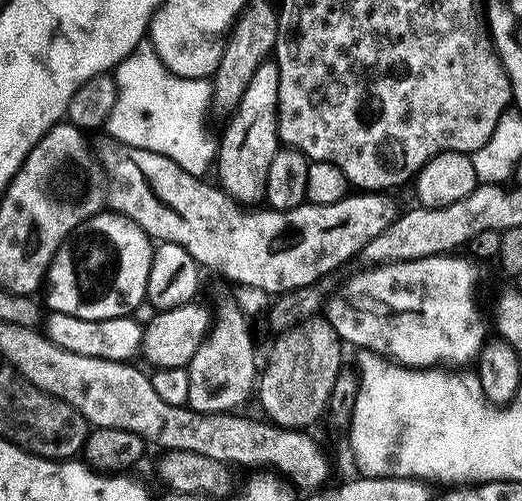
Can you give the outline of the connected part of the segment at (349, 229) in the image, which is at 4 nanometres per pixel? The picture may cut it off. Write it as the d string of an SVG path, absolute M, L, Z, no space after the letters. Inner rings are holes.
M102 137L102 140L95 145L94 151L98 154L98 163L102 166L102 171L106 174L106 179L110 182L110 191L105 192L104 203L109 210L119 214L126 215L139 227L142 231L150 236L151 240L161 241L164 243L175 243L180 245L189 253L199 265L203 268L208 267L215 271L218 275L223 275L226 279L231 279L234 285L249 285L252 287L260 287L268 295L272 297L281 296L283 293L294 293L299 289L309 288L310 283L314 283L318 279L318 275L326 275L333 267L338 267L341 263L346 263L350 258L357 256L364 245L368 245L368 241L372 241L372 237L376 237L376 233L384 233L386 226L391 223L396 217L396 210L394 211L394 203L386 193L350 193L346 198L336 201L332 205L320 205L315 207L313 205L303 205L294 207L291 211L275 211L273 209L265 209L266 211L258 211L255 215L245 215L243 208L238 206L230 197L222 190L221 186L215 185L213 182L202 183L199 176L188 173L184 169L180 169L180 165L176 165L176 161L172 161L168 157L164 157L160 153L152 153L148 149L136 149L127 143L121 143L119 139L112 139L109 137ZM282 239L282 259L274 252L274 243L280 242Z

